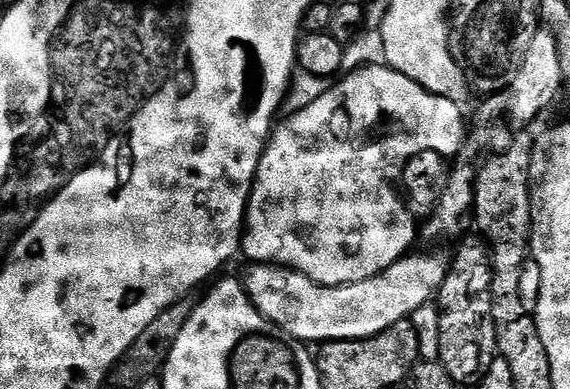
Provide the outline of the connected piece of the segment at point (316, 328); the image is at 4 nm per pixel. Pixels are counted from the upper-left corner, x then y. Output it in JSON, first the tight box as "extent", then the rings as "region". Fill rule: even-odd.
{"extent":[244,253,448,343],"region":[[[422,253],[419,257],[407,255],[401,257],[392,267],[385,269],[372,279],[364,279],[360,283],[328,287],[300,275],[295,269],[283,269],[280,265],[254,263],[249,266],[244,288],[246,298],[276,327],[288,334],[295,341],[325,343],[327,341],[359,341],[365,337],[376,335],[396,323],[413,318],[420,307],[431,304],[438,296],[438,289],[444,283],[448,268],[448,257],[442,253]]]}

